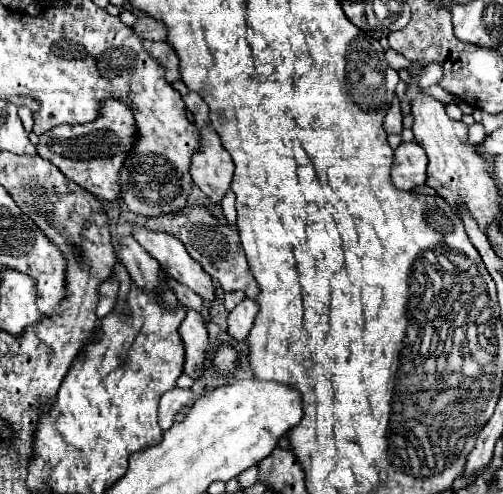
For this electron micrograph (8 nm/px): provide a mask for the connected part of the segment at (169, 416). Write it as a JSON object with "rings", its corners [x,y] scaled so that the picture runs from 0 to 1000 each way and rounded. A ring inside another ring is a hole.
{"rings":[[[340,787],[316,812],[316,860],[320,868],[336,868],[348,856],[348,836],[384,820],[380,787]]]}

